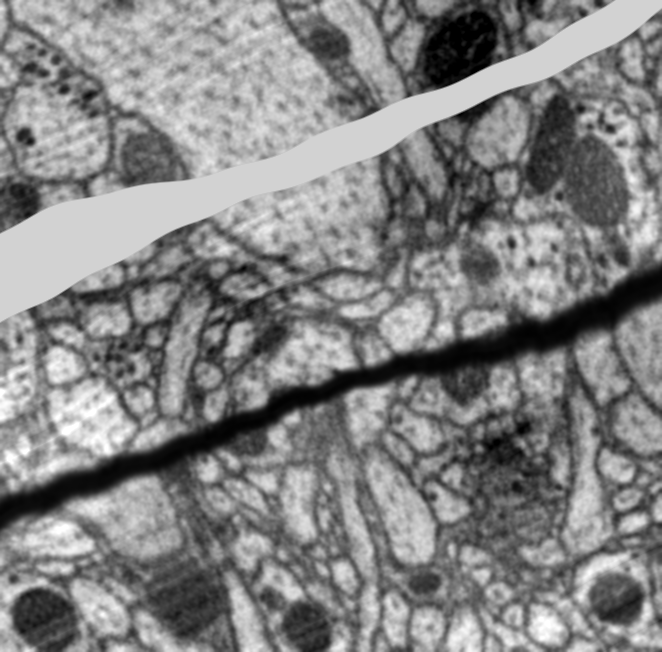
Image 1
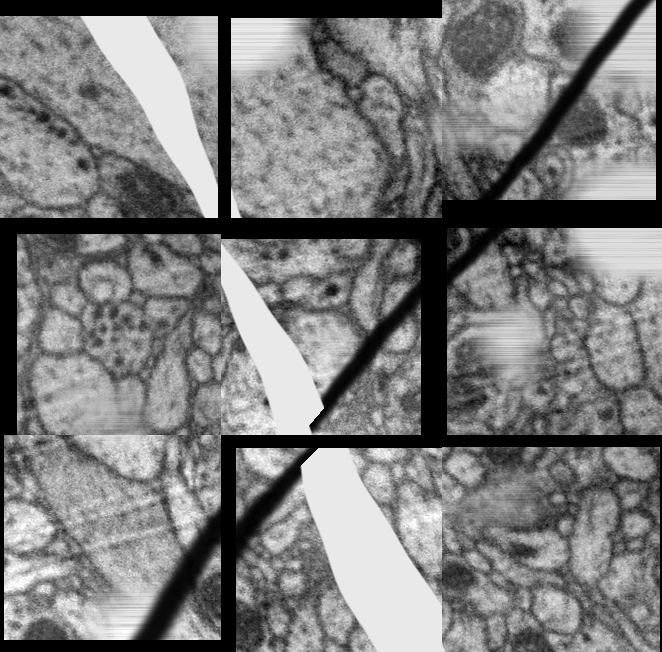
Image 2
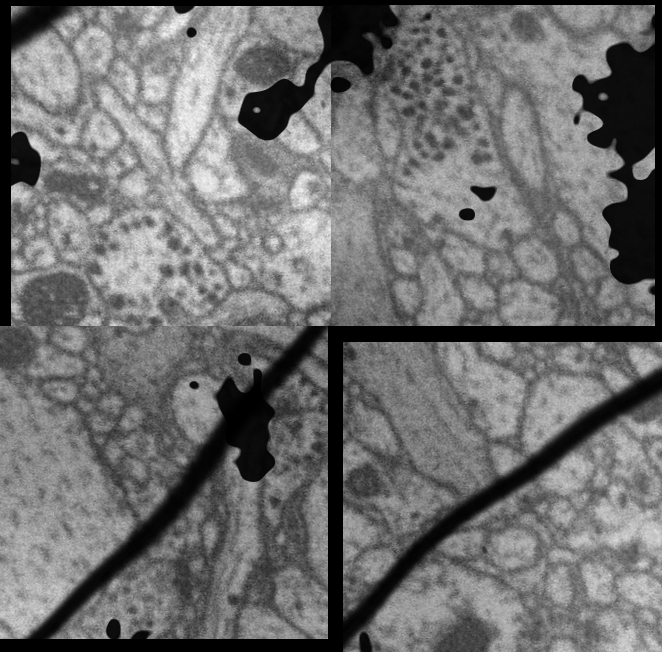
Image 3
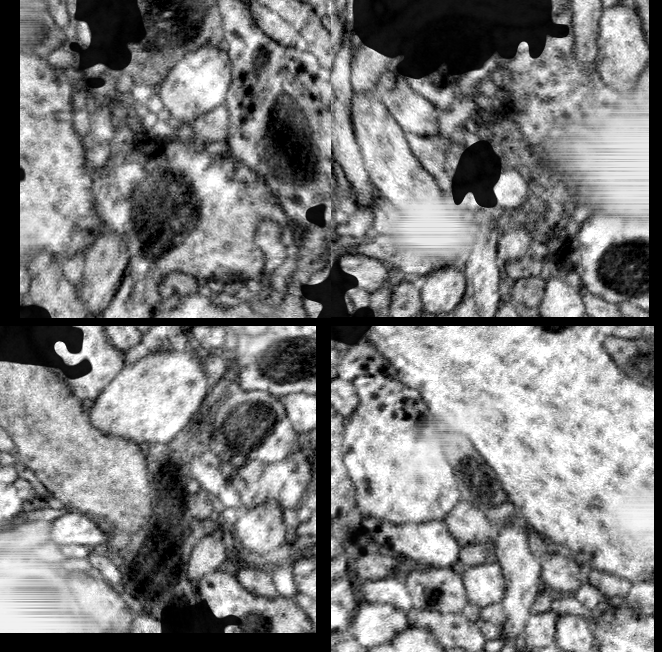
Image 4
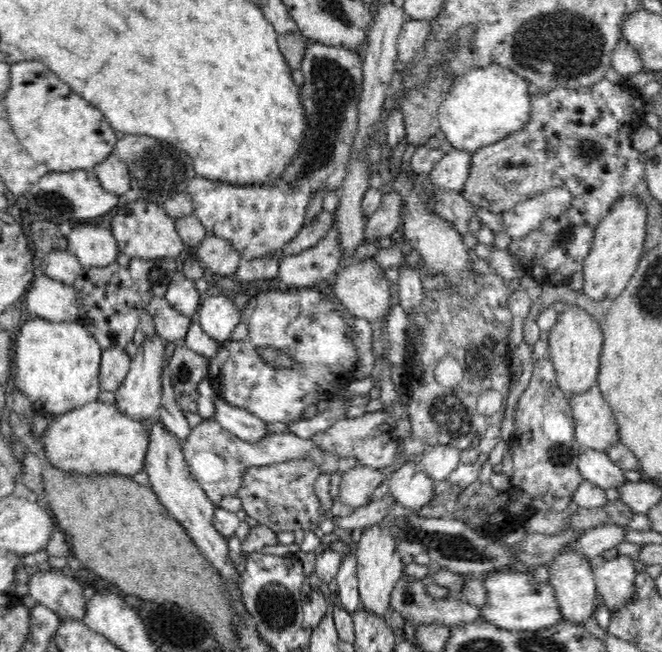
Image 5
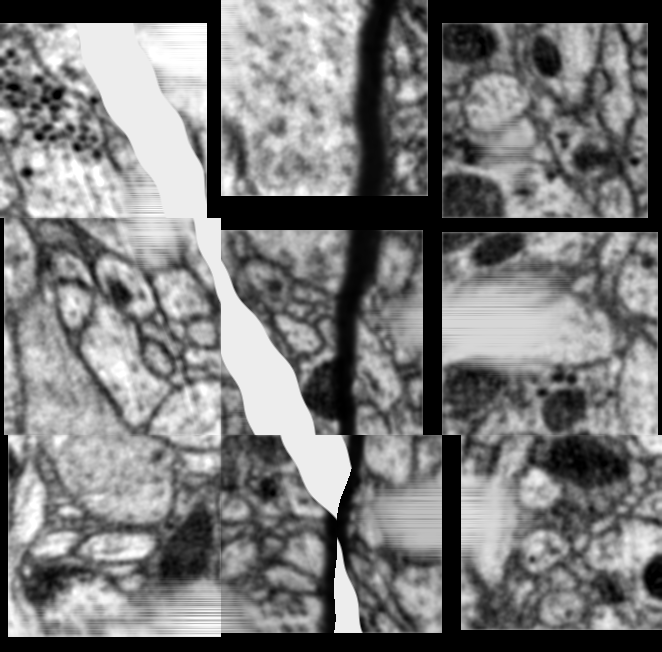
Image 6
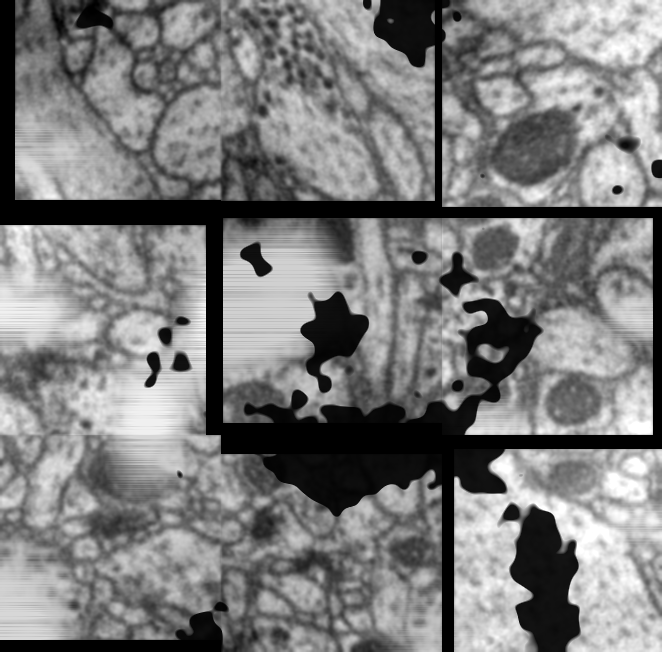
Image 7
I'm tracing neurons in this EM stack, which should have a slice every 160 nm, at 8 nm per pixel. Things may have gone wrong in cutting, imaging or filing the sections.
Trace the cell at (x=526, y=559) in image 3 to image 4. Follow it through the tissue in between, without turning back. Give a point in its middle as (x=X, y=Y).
(x=73, y=529)

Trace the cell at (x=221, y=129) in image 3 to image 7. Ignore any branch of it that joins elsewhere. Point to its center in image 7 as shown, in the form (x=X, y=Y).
(x=79, y=502)

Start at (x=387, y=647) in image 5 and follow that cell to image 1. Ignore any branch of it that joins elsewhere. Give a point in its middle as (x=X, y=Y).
(x=427, y=626)

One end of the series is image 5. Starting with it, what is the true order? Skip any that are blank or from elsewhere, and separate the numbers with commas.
5, 2, 1, 4, 6, 7, 3

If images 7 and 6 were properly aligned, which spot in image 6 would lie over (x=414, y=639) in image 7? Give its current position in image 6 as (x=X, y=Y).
(x=405, y=604)

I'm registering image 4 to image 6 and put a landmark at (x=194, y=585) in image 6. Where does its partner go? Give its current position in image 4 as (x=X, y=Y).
(x=172, y=580)

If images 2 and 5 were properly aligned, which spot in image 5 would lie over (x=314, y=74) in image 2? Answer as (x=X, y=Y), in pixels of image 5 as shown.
(x=282, y=52)

